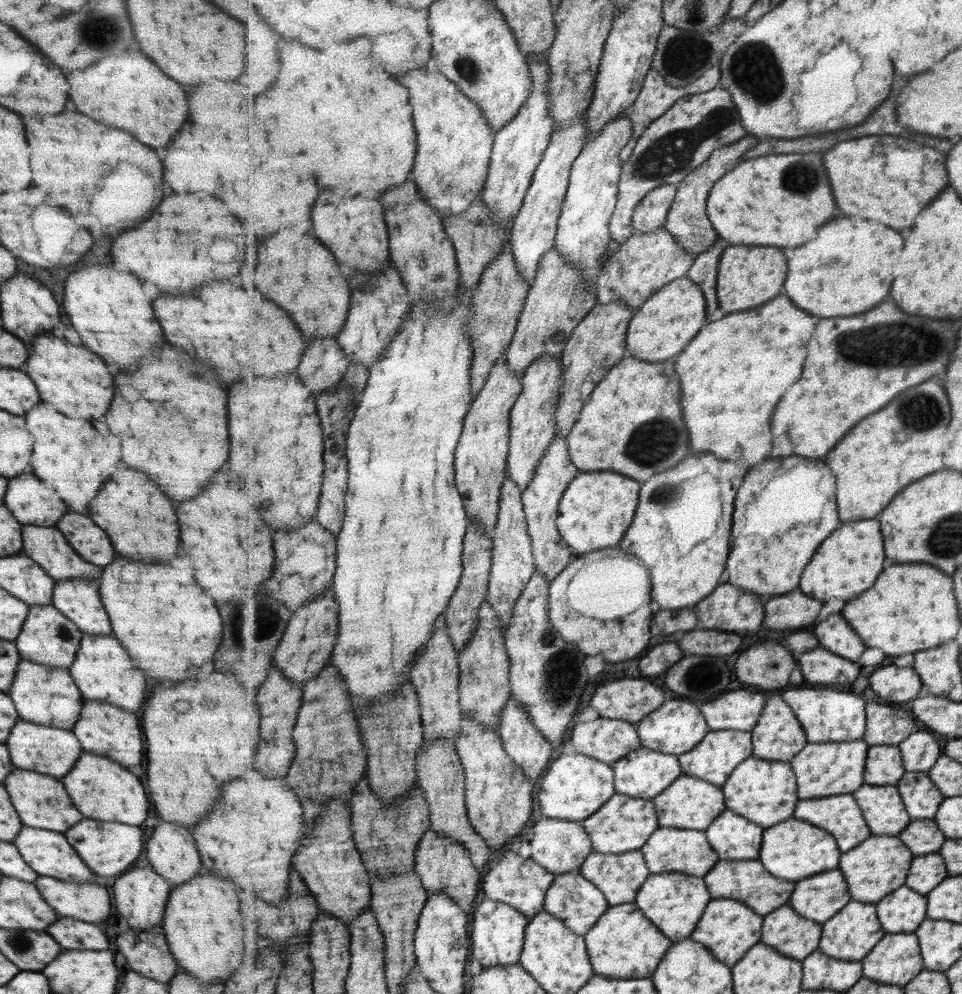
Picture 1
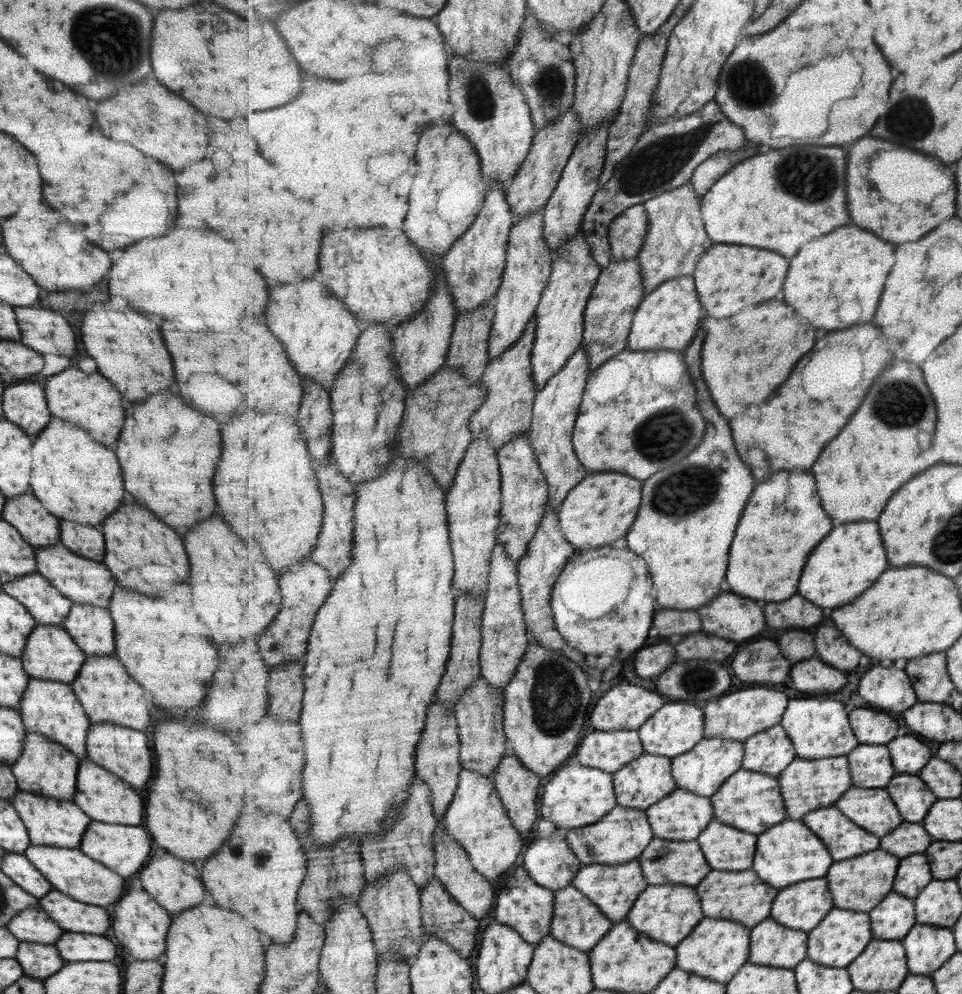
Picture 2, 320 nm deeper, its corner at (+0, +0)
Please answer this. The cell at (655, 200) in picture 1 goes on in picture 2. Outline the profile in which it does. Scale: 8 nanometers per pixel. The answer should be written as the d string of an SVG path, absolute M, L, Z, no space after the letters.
M645 205L629 207L611 223L609 229L614 260L631 260L638 257L650 230L650 217Z

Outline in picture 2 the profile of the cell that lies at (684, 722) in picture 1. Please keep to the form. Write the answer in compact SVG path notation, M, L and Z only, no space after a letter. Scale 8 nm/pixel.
M671 700L663 705L651 718L638 730L640 739L646 752L653 755L676 757L685 755L704 739L706 728L704 709L698 705Z

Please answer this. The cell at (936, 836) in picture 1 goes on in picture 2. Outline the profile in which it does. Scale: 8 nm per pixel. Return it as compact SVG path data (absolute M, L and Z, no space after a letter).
M903 822L895 829L895 832L885 835L880 844L882 850L889 853L895 852L895 856L905 858L905 856L911 856L917 852L927 852L931 843L935 841L931 838L933 837L927 832L926 827L923 828L921 824Z

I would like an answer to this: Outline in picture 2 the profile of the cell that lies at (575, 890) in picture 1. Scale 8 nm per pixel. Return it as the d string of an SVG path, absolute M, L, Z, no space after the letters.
M570 885L555 892L554 920L550 935L557 940L585 953L590 953L613 927L614 922L611 922L610 918L599 909L598 905L586 893L579 891L575 886Z

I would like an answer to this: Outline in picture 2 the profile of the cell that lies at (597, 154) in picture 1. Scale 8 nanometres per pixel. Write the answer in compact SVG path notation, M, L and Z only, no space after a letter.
M580 226L578 235L568 240L558 250L550 282L544 288L536 311L538 330L531 364L535 368L535 383L539 391L549 383L549 380L563 371L571 355L582 346L586 326L586 306L592 298L592 292L603 270L592 255L592 248L587 239L585 228Z

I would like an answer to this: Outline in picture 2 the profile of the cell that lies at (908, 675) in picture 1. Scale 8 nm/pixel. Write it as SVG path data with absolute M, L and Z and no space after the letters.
M875 666L861 678L859 696L877 710L904 712L918 703L914 681L905 669Z

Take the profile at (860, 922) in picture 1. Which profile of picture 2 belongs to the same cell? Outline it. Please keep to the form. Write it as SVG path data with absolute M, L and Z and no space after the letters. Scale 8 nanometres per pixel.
M833 908L831 916L809 933L808 958L833 968L845 968L853 963L866 950L867 945L874 939L874 929L869 913L841 910Z

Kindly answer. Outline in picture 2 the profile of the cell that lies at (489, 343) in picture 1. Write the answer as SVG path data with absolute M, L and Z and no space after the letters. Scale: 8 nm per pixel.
M443 365L426 383L418 389L409 390L406 411L398 434L402 456L413 459L430 468L443 490L450 490L462 460L474 441L470 418L489 398L482 381L473 385L459 369Z

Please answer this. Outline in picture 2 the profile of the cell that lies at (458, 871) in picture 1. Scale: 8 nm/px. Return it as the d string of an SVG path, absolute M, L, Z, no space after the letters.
M437 877L422 891L422 920L425 928L425 937L438 936L445 940L455 950L462 953L463 957L471 958L471 952L476 950L477 932L481 928L479 920L475 919L462 904L447 890L447 886Z

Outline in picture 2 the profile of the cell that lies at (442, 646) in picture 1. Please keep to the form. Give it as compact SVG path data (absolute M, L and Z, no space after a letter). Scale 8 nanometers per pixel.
M436 697L428 711L428 719L422 739L418 742L416 750L416 776L421 776L430 785L431 798L434 805L435 816L442 820L453 802L458 791L460 772L462 767L462 741L456 712L453 708L443 706L436 702Z

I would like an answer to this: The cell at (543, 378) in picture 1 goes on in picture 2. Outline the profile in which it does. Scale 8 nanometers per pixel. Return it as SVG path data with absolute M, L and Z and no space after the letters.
M529 433L507 443L498 452L502 471L502 524L498 530L498 542L506 545L511 560L519 563L526 557L530 542L538 531L550 500L550 484L538 463L537 452L530 443Z

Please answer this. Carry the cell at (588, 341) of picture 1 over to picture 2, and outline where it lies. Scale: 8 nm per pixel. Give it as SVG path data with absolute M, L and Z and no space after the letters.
M581 346L574 355L571 355L563 371L549 380L549 383L539 391L534 402L534 419L529 437L534 451L537 452L538 463L541 464L542 471L550 484L550 500L546 510L560 512L559 508L567 498L567 494L587 476L585 466L575 456L573 440L577 414L581 411L590 376L590 356L586 348Z

